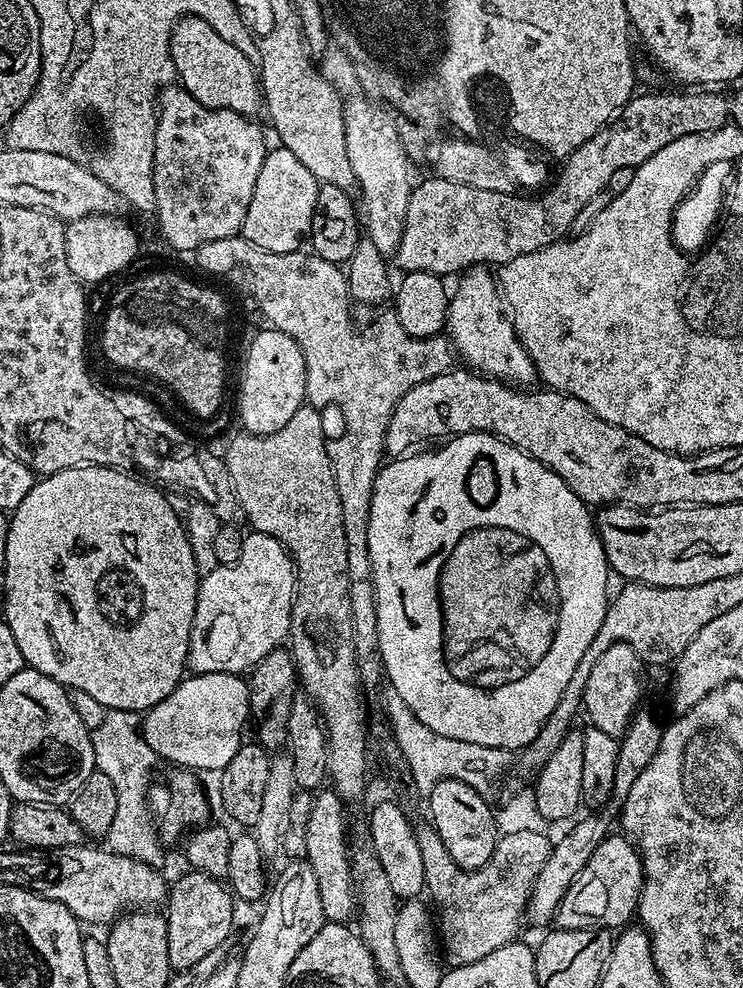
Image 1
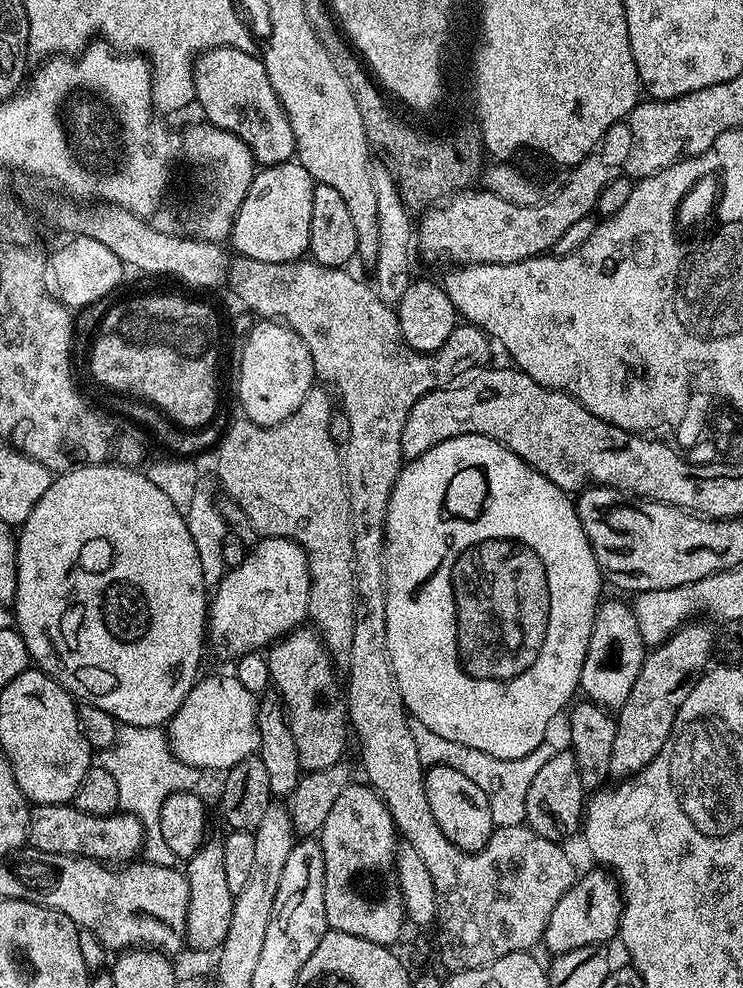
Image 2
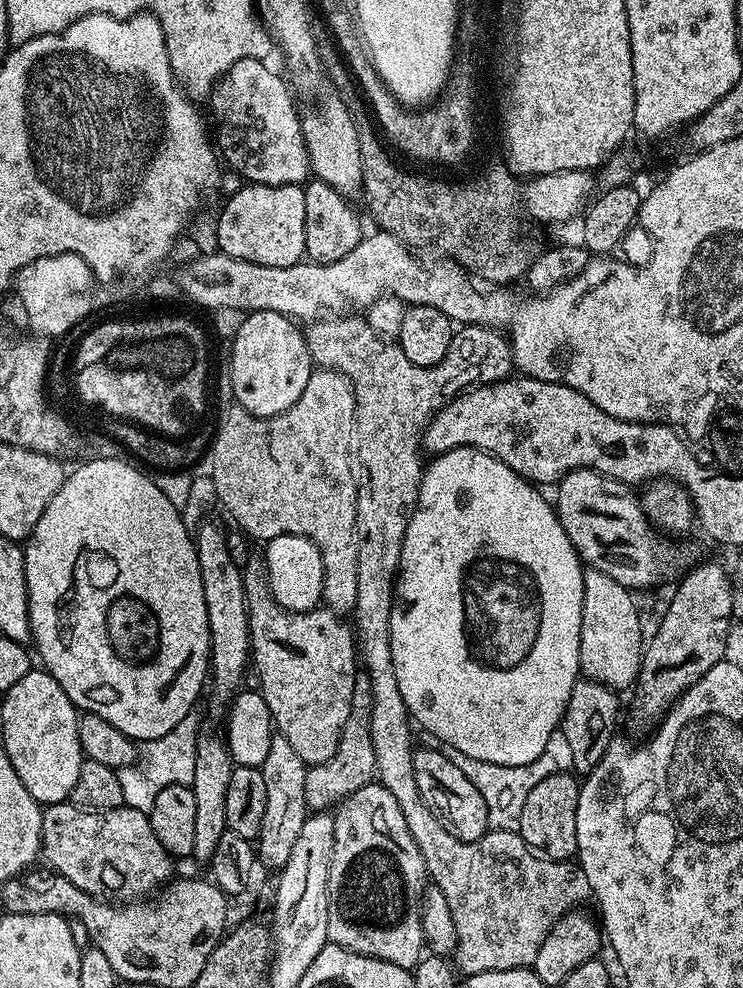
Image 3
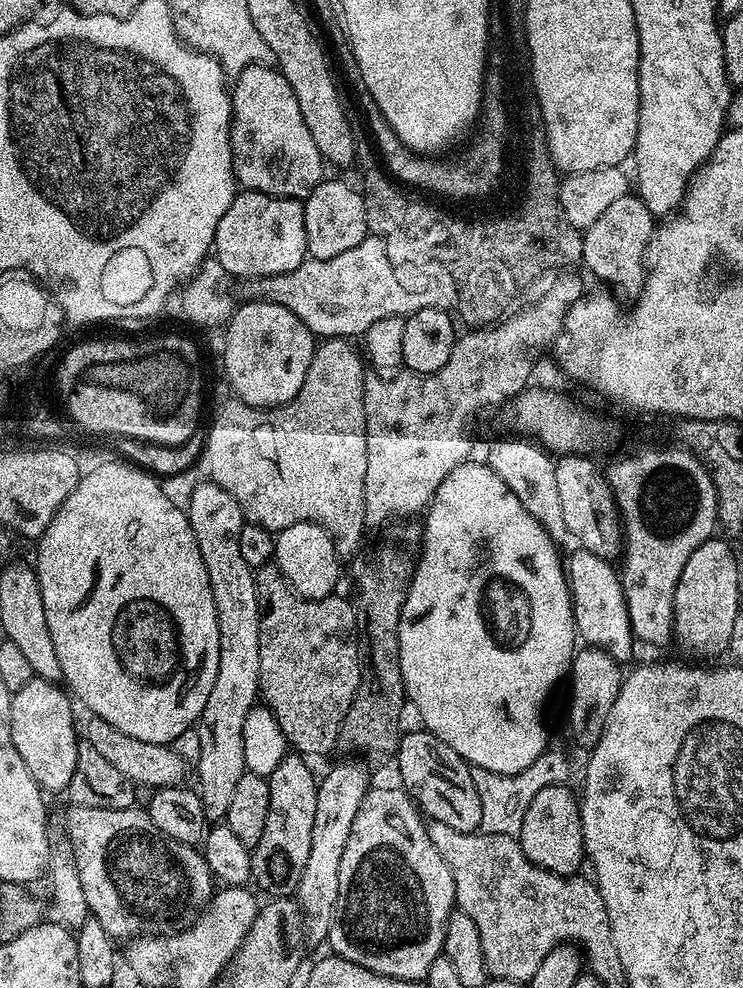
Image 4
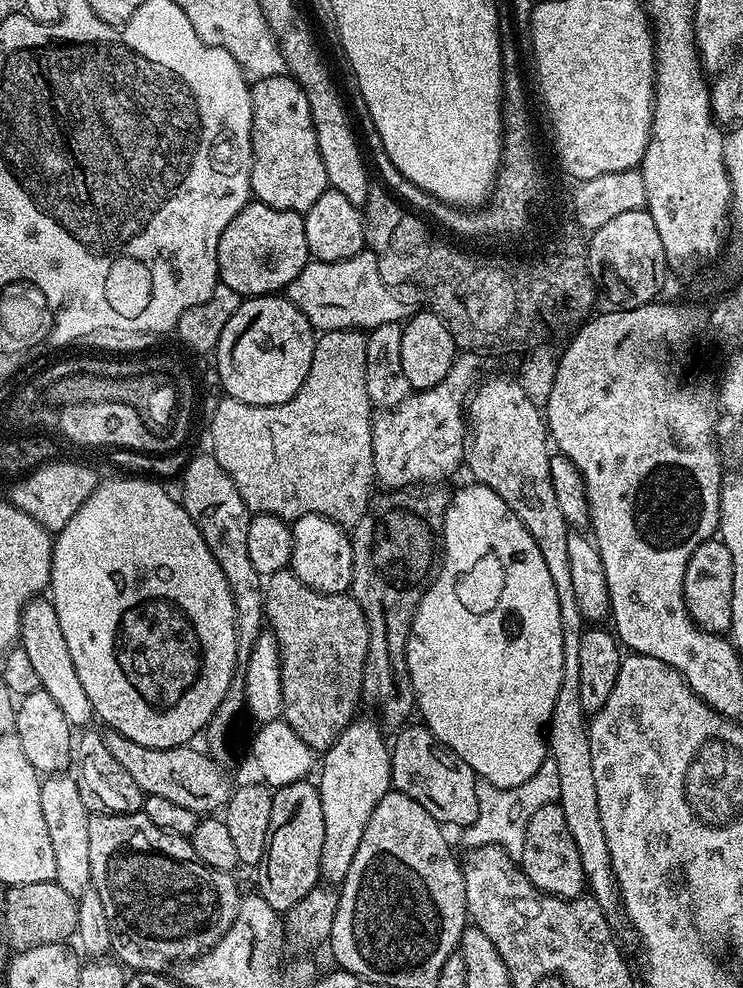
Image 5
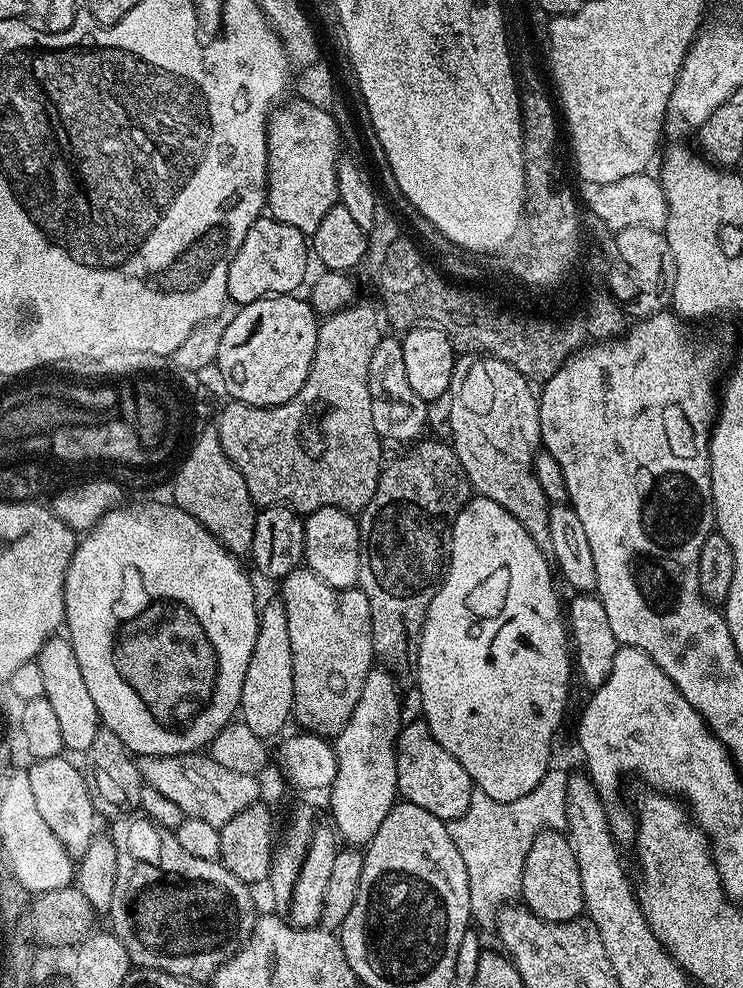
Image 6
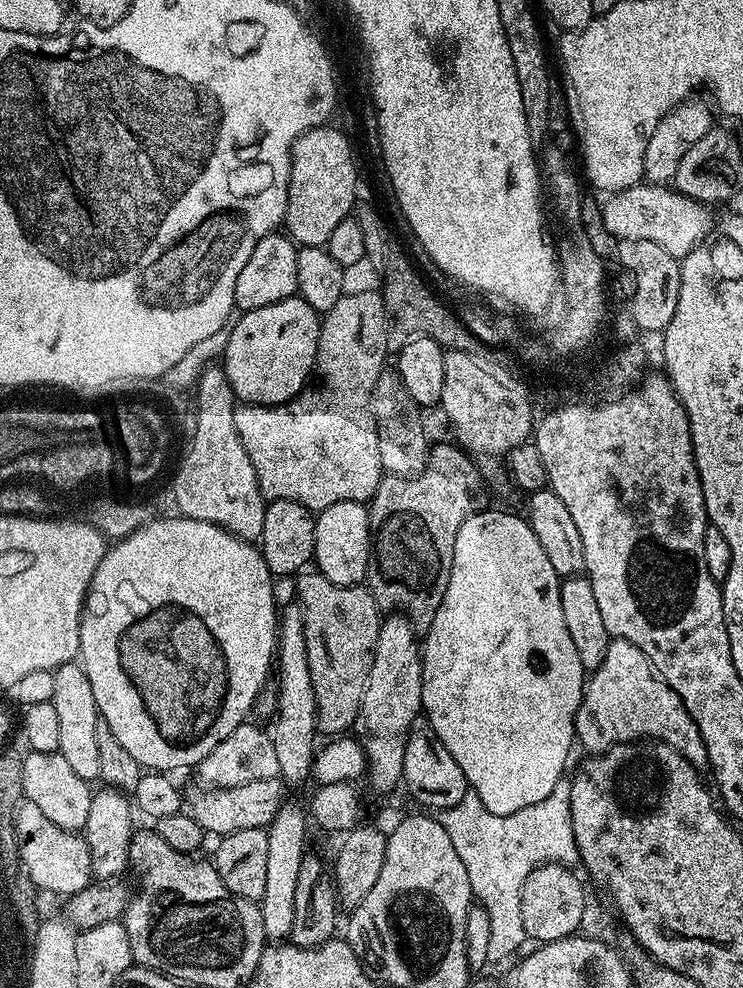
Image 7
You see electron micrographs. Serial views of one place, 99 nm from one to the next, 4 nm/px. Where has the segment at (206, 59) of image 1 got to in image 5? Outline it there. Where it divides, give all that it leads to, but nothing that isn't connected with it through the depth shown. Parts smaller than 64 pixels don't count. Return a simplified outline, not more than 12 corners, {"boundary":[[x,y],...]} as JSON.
{"boundary":[[300,83],[252,90],[252,196],[305,213],[328,191]]}

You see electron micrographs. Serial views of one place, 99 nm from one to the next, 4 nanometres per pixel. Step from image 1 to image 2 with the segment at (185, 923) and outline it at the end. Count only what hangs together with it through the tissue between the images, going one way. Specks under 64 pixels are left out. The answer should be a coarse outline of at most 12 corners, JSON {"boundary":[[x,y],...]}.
{"boundary":[[223,843],[186,862],[187,947],[219,949],[232,917]]}

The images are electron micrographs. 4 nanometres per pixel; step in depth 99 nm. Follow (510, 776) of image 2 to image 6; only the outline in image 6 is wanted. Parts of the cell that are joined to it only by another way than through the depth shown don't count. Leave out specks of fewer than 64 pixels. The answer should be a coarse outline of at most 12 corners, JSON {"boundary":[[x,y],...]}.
{"boundary":[[569,773],[530,794],[473,791],[448,824],[466,862],[472,920],[495,933],[520,896],[536,835],[567,829]]}

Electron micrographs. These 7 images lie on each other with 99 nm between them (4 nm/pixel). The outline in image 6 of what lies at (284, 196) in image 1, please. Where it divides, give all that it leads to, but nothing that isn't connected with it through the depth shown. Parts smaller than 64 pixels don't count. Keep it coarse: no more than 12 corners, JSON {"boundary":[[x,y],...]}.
{"boundary":[[267,214],[228,271],[239,306],[297,291],[310,264],[303,232]]}

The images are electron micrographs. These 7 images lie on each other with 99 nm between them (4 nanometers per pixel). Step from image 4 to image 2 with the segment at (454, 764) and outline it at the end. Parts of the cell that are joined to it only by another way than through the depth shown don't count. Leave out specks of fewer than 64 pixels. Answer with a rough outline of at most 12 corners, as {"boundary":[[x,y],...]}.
{"boundary":[[445,764],[424,773],[442,834],[477,852],[494,825],[486,794]]}

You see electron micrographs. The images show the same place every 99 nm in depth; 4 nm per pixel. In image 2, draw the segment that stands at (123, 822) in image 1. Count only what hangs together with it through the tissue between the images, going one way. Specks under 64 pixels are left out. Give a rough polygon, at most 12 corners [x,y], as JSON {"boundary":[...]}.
{"boundary":[[121,725],[101,751],[119,809],[145,831],[143,857],[174,868],[162,804],[195,791],[161,728]]}

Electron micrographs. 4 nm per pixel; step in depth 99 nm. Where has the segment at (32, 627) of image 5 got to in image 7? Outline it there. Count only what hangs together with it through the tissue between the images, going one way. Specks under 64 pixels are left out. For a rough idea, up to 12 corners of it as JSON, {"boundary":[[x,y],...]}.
{"boundary":[[83,664],[54,670],[59,754],[99,777],[100,711]]}

